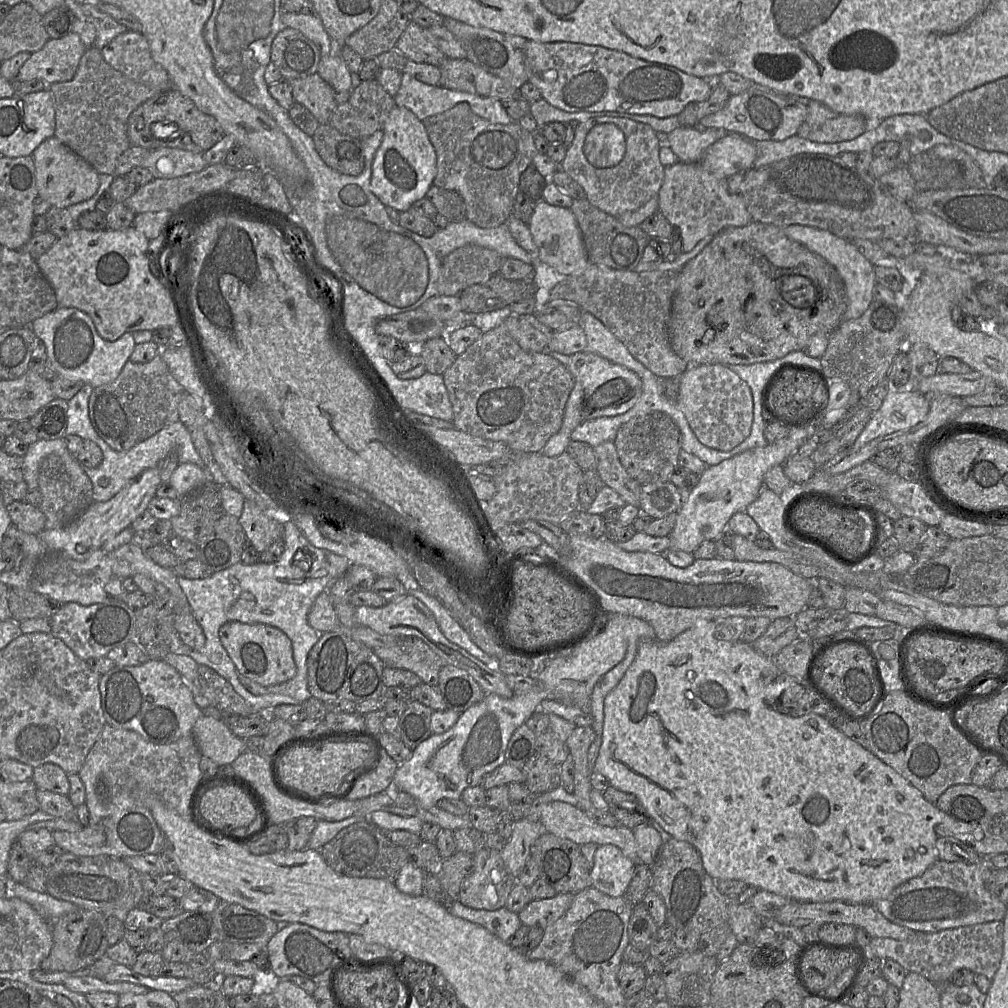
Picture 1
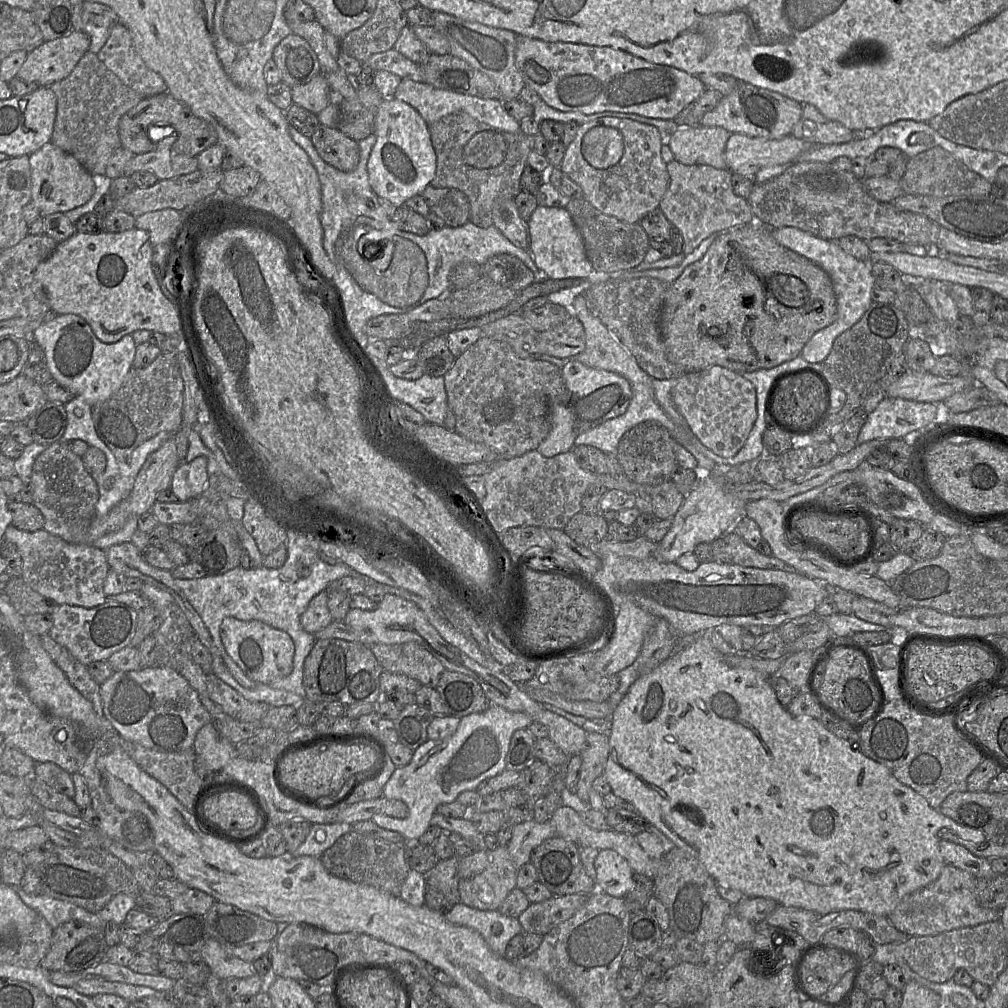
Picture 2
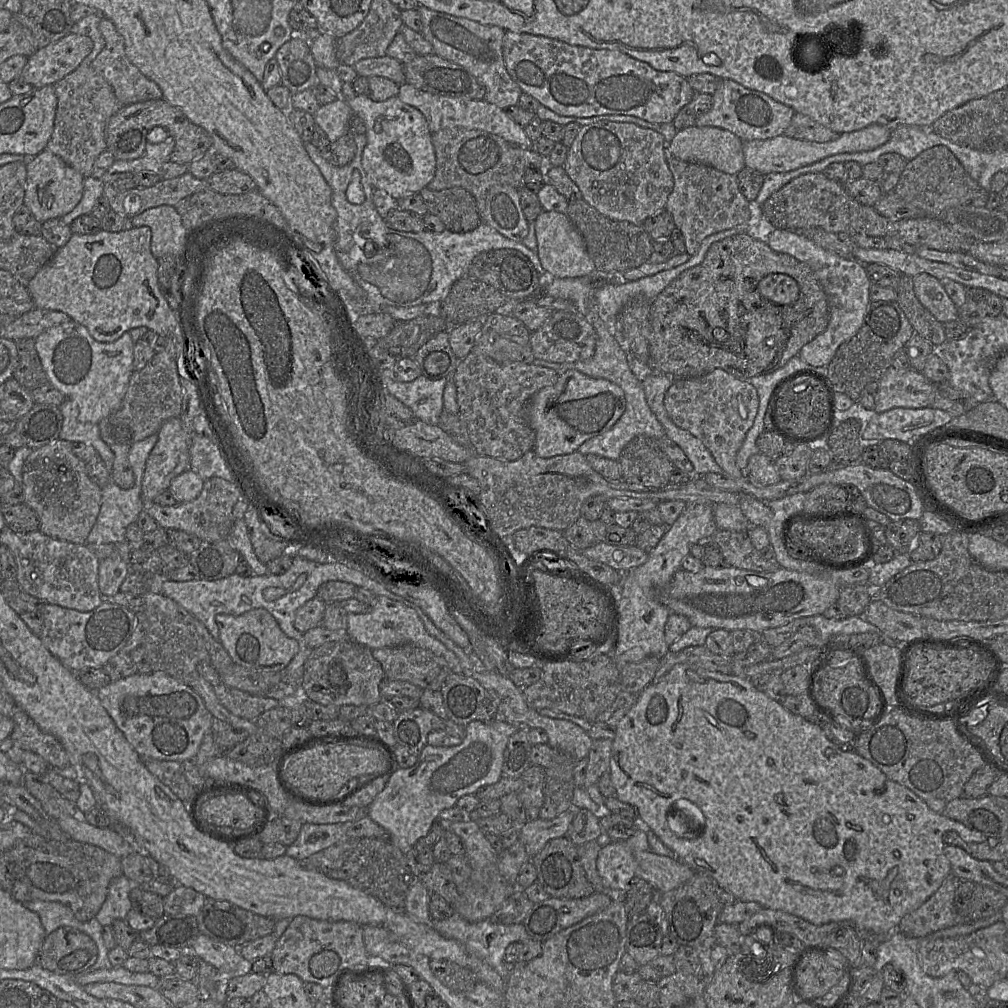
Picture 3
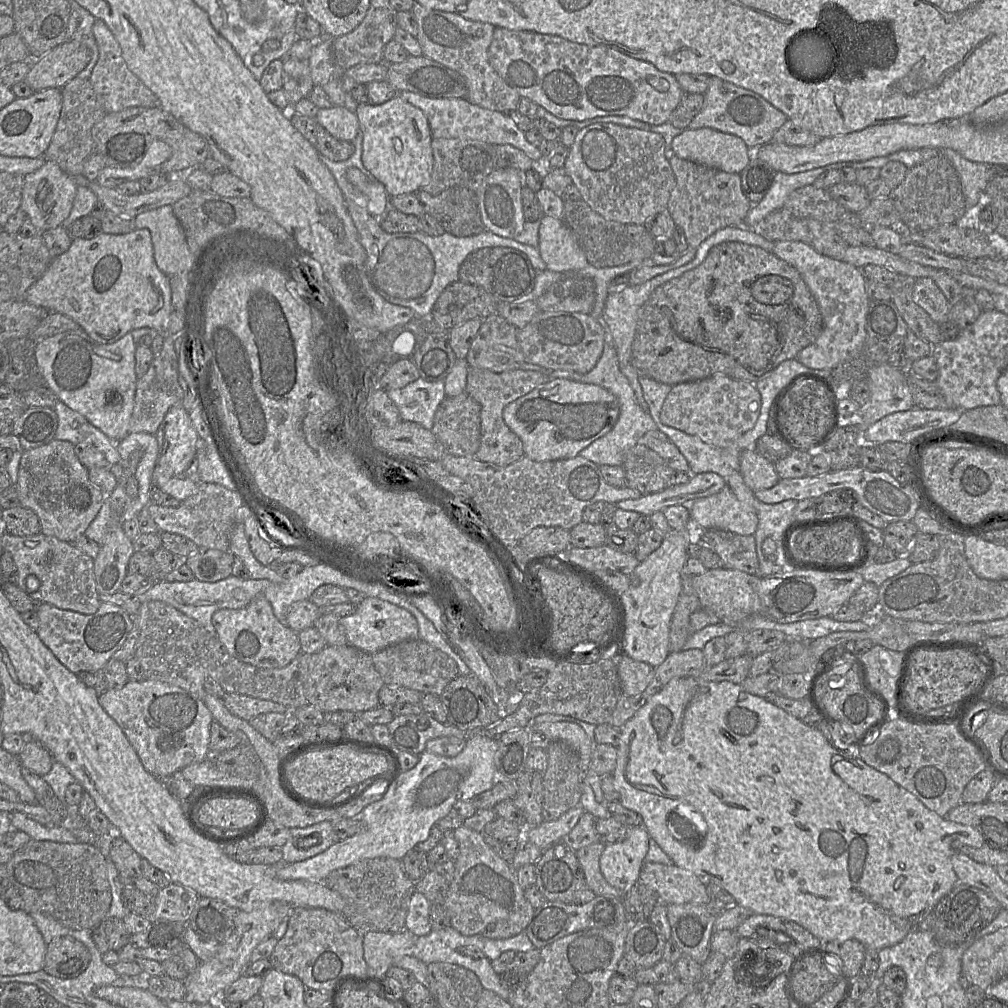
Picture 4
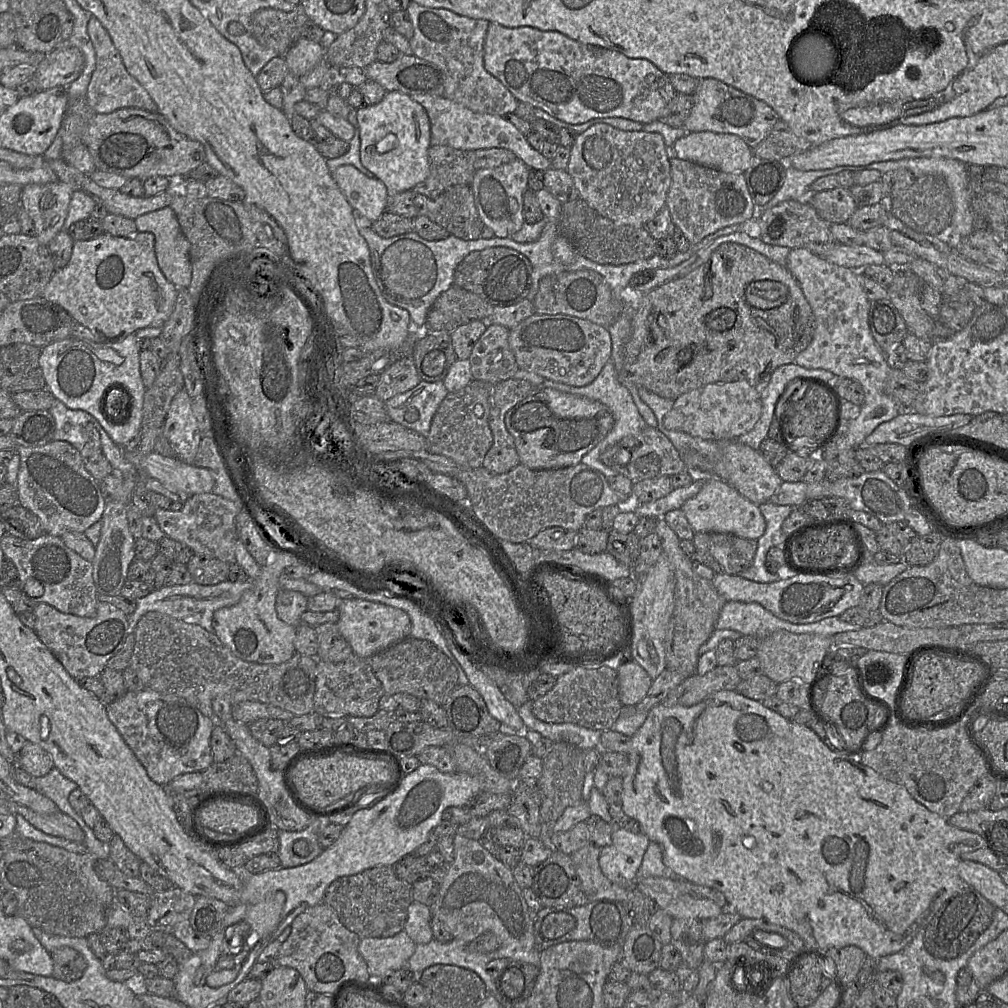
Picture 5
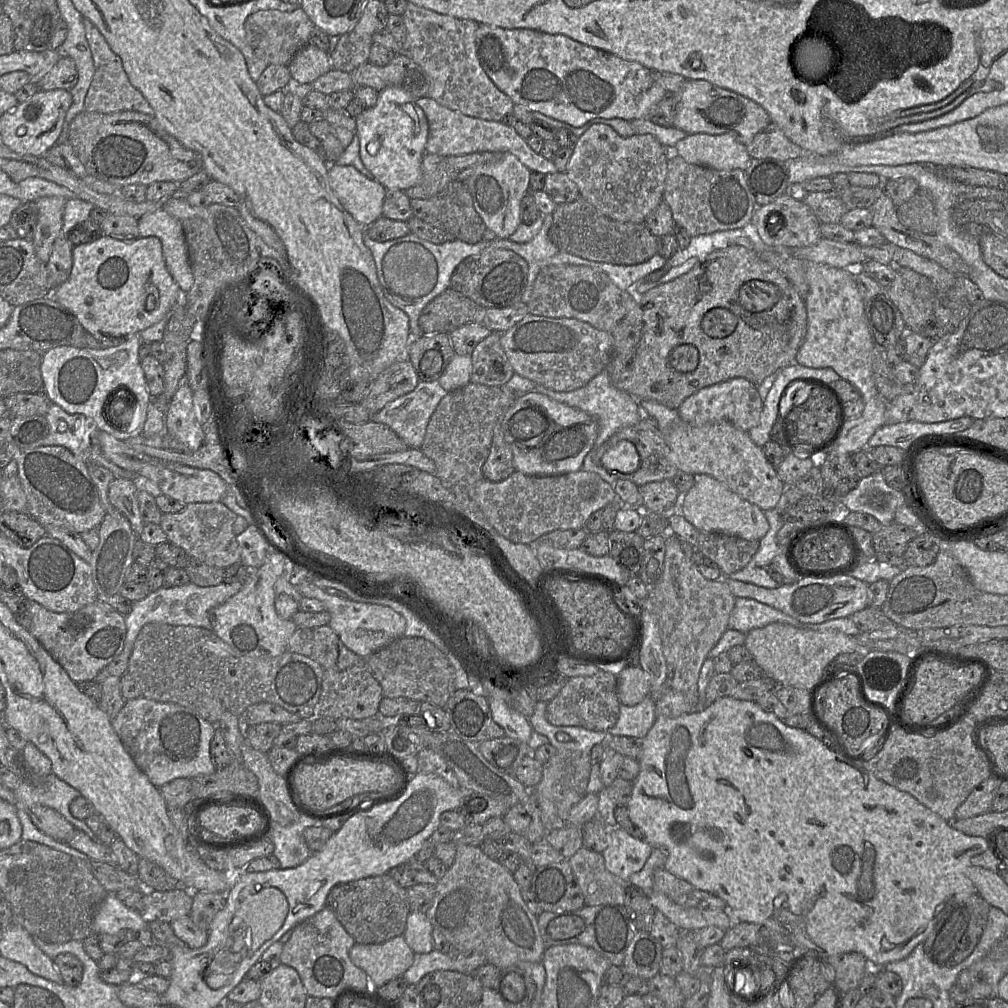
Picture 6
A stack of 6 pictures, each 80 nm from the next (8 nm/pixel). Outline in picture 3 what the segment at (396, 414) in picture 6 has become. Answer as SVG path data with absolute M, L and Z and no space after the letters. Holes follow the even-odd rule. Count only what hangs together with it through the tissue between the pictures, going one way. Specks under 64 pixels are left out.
M424 375L411 382L384 378L385 390L411 409L415 419L438 425L443 412L443 393L447 378L431 380Z

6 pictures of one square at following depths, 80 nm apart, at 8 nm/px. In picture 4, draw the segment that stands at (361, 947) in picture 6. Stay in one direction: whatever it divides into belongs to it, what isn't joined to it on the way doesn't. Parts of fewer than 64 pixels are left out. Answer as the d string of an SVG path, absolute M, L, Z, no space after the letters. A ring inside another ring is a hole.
M408 929L396 933L374 931L364 933L364 959L368 965L369 977L387 975L396 957L411 955L417 938Z

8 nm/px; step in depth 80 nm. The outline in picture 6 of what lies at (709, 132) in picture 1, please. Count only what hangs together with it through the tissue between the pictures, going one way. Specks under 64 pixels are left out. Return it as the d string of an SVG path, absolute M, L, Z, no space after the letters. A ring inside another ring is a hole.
M687 134L673 152L686 162L716 170L745 170L751 161L746 146L730 134Z

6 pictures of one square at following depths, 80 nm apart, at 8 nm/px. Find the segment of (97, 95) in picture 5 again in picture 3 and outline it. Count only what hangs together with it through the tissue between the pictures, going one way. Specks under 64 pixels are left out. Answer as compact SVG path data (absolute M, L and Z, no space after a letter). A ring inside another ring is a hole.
M103 17L99 23L99 30L104 38L105 46L91 65L112 87L117 100L123 106L127 106L138 102L162 99L163 93L159 86L144 76L127 58L124 39L114 24Z

